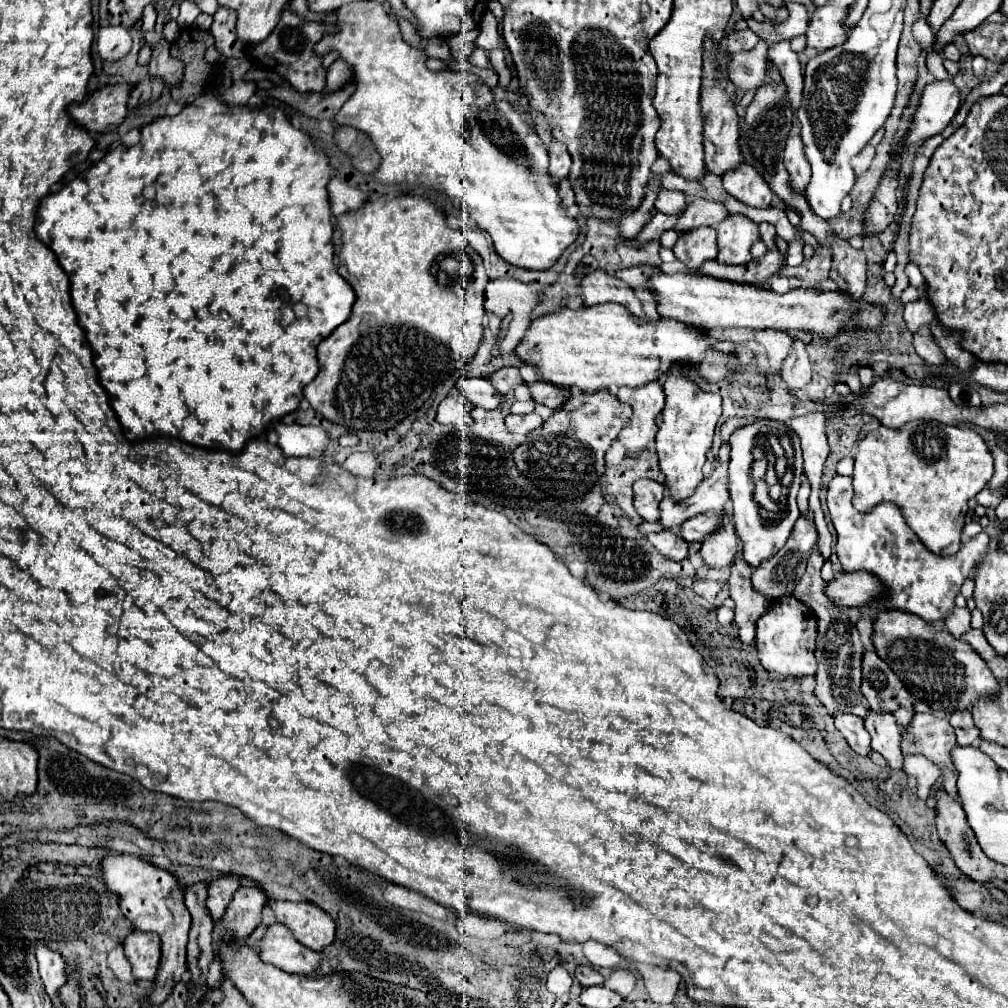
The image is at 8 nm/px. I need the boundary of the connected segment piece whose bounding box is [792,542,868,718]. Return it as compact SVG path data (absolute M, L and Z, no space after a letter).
M816 542L812 548L812 554L808 556L808 566L806 566L804 578L800 578L798 586L792 592L794 598L804 602L818 616L818 638L816 638L818 672L816 672L814 694L826 706L826 710L830 714L852 712L852 714L864 718L866 710L868 710L868 704L864 702L864 696L860 694L860 680L862 680L860 660L862 660L864 648L862 648L860 634L858 634L856 626L844 614L840 614L840 610L834 606L834 602L830 602L830 598L824 596L826 582L820 576L822 564L824 564L824 558L822 558L822 554L818 550L818 542Z

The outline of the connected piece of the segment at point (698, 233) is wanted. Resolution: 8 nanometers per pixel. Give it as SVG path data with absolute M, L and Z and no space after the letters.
M708 226L688 230L688 234L680 234L680 238L672 250L680 262L684 262L690 270L694 270L704 260L716 258L716 254L718 254L716 230L708 228Z

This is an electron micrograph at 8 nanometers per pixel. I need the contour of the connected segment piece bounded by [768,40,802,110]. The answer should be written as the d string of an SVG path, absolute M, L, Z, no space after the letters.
M784 40L784 42L768 48L768 60L772 60L778 66L780 74L788 86L788 98L792 102L792 108L798 110L800 98L802 98L802 68L800 68L796 52L792 52L792 48L790 48L790 42Z

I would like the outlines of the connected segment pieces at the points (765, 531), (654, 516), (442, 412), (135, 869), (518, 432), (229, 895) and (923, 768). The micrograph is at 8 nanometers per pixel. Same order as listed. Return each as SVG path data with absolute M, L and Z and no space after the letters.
M756 420L752 424L746 424L742 428L738 428L732 436L730 436L730 462L728 462L728 492L730 492L730 500L732 500L732 520L734 520L734 526L736 526L736 532L738 536L742 538L744 542L744 554L742 558L750 564L750 566L758 566L762 560L774 556L782 546L784 542L788 540L788 534L790 530L778 530L778 526L772 526L768 522L764 522L764 518L760 516L760 506L758 502L754 500L754 482L750 478L750 472L752 472L752 450L756 446L756 440L758 436L764 436L768 432L778 432L778 434L788 434L792 438L792 444L794 444L794 506L788 506L788 512L786 512L786 520L788 522L796 522L796 518L800 518L800 512L798 512L798 506L796 506L796 494L798 494L798 488L800 488L800 482L802 482L802 474L804 474L804 468L802 468L802 450L800 450L800 438L798 434L788 428L786 424L782 422L776 422L776 420Z
M642 478L634 482L634 506L644 520L656 522L660 518L658 504L662 496L664 496L664 484L660 484L658 480Z
M452 390L438 406L436 420L440 424L454 424L454 426L470 426L474 420L470 416L472 404L460 394L460 390Z
M108 854L100 862L100 878L106 888L120 898L122 914L134 924L136 930L156 932L162 940L162 958L156 976L156 988L150 994L152 1004L160 1004L172 992L174 984L182 980L186 974L186 944L188 944L188 930L190 930L190 914L184 906L182 892L178 890L176 878L142 860L136 854Z
M532 412L532 414L526 414L526 416L514 416L514 414L510 414L510 416L506 416L506 420L504 420L508 432L514 434L514 436L526 436L528 432L540 428L542 422L544 422L544 420L542 420L540 416L536 416L534 412Z
M222 876L218 880L212 880L210 886L208 886L208 910L210 910L210 916L214 920L220 920L224 916L224 910L226 906L230 904L230 900L234 898L234 892L240 888L240 880L234 878L234 876Z
M906 756L904 758L904 772L908 776L916 778L916 782L918 782L916 794L922 800L928 798L930 786L940 780L940 770L932 762L928 762L926 758L922 758L922 756Z

